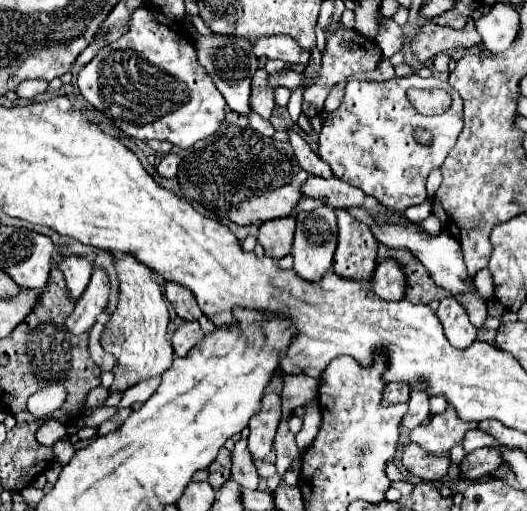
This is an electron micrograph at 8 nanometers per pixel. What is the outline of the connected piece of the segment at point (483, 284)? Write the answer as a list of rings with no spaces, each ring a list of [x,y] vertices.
[[[481,269],[477,275],[475,275],[475,285],[479,287],[479,293],[485,295],[485,299],[491,299],[493,297],[493,285],[491,285],[491,273],[487,269]]]

